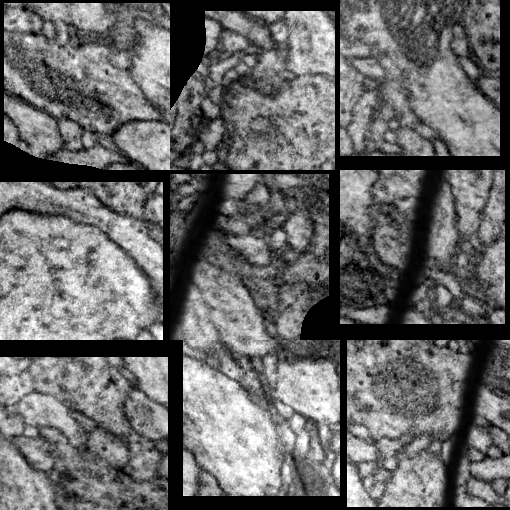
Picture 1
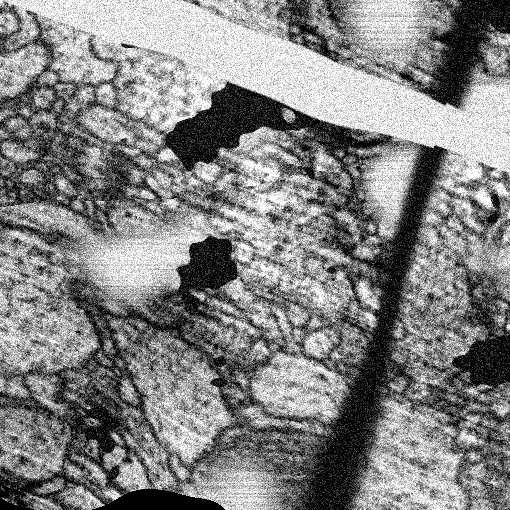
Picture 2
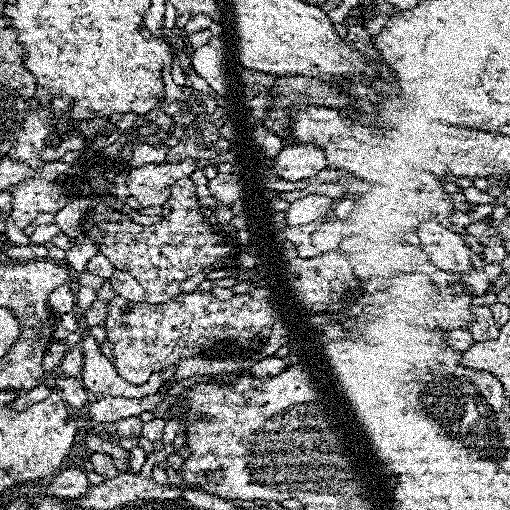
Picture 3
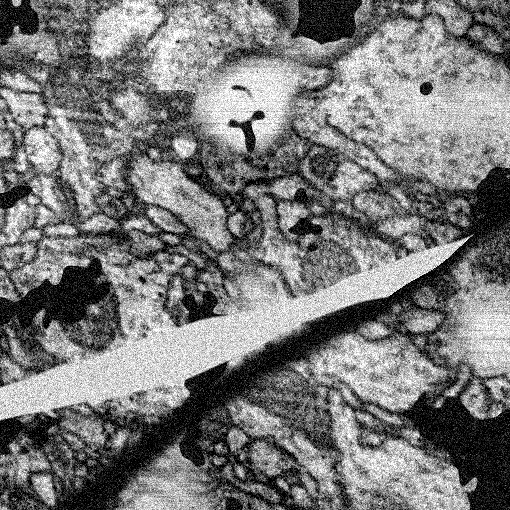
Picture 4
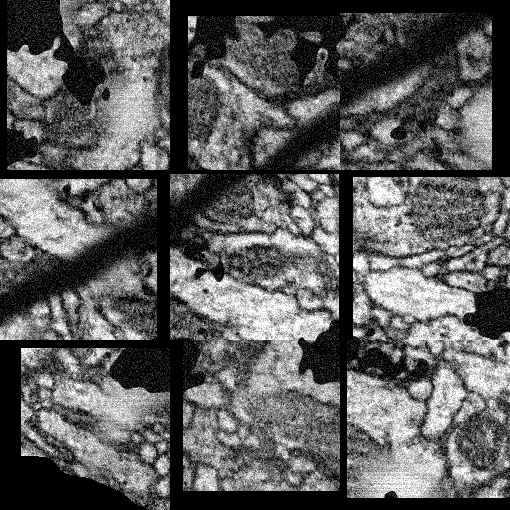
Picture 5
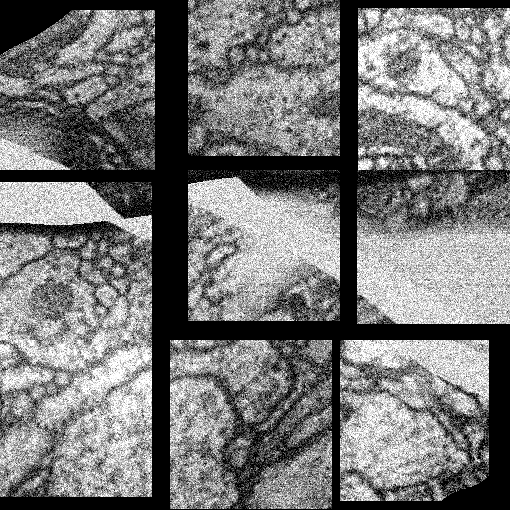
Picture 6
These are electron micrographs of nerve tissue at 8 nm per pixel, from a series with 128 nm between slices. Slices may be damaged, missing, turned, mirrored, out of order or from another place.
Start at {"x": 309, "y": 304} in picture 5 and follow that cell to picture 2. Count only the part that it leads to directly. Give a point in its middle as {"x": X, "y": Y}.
{"x": 105, "y": 94}

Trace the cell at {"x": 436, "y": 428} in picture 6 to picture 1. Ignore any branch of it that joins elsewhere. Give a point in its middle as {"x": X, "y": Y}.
{"x": 232, "y": 435}

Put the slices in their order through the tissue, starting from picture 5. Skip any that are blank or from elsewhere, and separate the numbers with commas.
5, 4, 6, 1, 3, 2

